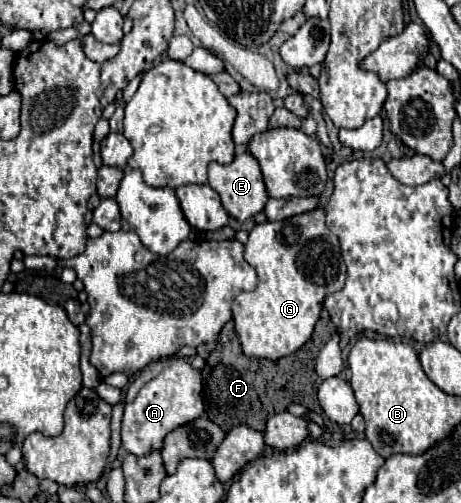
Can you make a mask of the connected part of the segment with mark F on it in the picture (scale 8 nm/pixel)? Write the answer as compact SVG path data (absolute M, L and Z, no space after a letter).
M323 312L321 320L317 322L313 338L297 352L293 352L289 358L280 358L276 361L267 359L247 358L241 352L239 338L235 334L233 322L229 320L219 338L215 350L209 354L203 374L203 400L205 400L205 412L207 416L221 426L221 430L229 432L237 424L245 424L253 430L263 432L265 422L270 416L284 412L289 404L303 404L307 410L315 414L323 414L321 404L317 400L317 390L323 384L323 378L315 372L315 360L319 348L325 344L325 338L335 330L335 326L329 320L329 314Z

